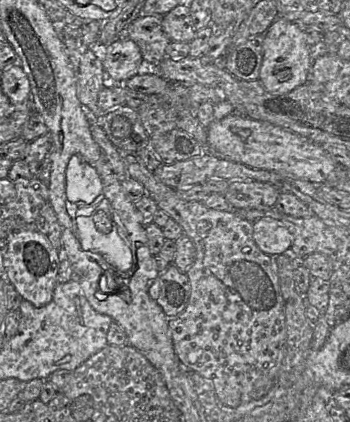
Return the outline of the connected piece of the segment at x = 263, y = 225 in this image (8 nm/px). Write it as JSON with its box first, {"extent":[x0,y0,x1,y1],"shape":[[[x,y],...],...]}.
{"extent":[253,219,292,257],"shape":[[[260,219],[253,223],[253,238],[258,248],[271,257],[287,254],[292,246],[292,235],[281,223]]]}

